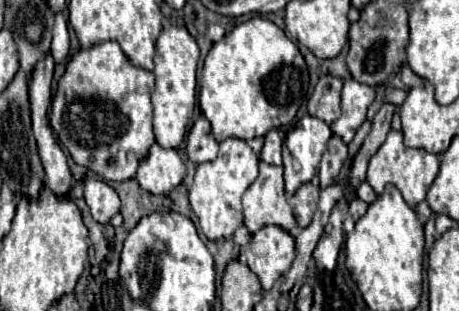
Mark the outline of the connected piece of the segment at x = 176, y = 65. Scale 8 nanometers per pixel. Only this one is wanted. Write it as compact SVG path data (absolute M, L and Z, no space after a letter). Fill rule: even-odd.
M169 25L161 31L155 43L155 91L153 101L153 131L155 139L163 149L177 149L183 143L185 127L195 111L195 71L199 61L199 47L185 27Z

